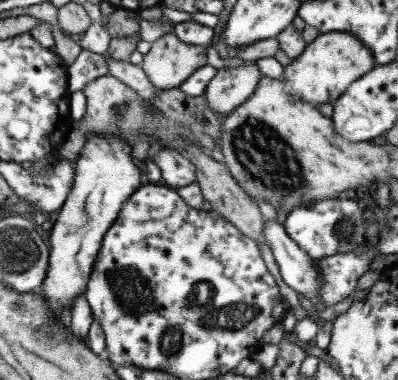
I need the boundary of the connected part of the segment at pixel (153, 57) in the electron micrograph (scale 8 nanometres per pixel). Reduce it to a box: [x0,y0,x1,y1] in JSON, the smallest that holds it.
[139,32,206,91]

